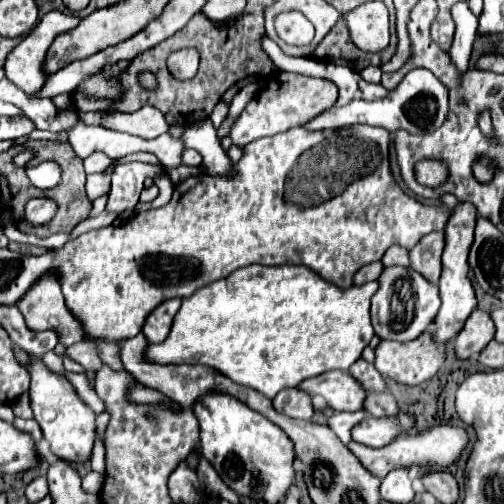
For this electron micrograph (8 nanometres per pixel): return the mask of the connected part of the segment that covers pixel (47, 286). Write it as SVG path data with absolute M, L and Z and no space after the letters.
M52 274L40 278L16 306L30 330L56 330L60 344L66 348L84 340L80 322L64 304L60 280Z

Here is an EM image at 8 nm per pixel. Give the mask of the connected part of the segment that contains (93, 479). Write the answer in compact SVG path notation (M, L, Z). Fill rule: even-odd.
M88 472L88 474L84 476L84 480L82 480L82 490L84 490L86 494L90 494L90 492L98 492L100 482L102 482L102 474Z

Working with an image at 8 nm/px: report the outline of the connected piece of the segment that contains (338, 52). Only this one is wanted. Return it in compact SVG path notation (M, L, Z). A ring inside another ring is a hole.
M332 28L326 38L320 42L320 46L316 46L316 50L310 54L314 60L322 60L322 62L340 62L346 66L352 66L352 70L360 72L366 66L382 66L386 64L392 54L396 54L396 32L394 38L390 42L390 46L380 52L380 54L368 54L358 50L352 40L348 38L348 30L346 28Z

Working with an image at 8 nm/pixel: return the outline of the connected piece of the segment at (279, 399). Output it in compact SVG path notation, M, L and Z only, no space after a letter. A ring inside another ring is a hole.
M300 388L282 390L274 398L274 408L290 418L300 418L300 420L310 420L314 414L312 396L304 394L304 390L300 390Z

